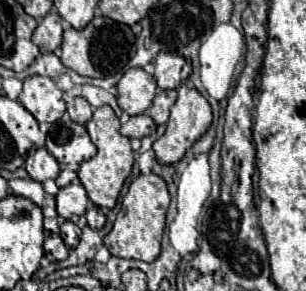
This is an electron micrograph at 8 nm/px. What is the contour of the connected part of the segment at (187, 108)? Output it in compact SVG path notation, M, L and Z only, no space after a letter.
M182 83L178 87L178 99L176 99L174 107L170 109L170 119L166 123L166 131L152 145L152 149L156 153L156 159L160 163L178 163L184 157L186 149L190 149L202 137L202 133L206 133L210 123L212 123L210 103L194 87L188 87L186 83Z

